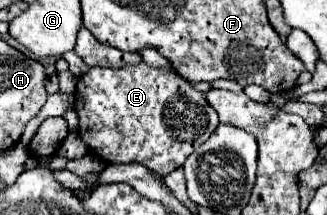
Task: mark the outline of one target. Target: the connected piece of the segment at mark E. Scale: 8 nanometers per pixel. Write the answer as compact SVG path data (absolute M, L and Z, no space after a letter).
M147 63L125 65L121 69L91 67L77 81L75 111L79 115L79 137L105 163L141 163L159 175L167 175L181 167L185 159L209 139L219 125L217 113L207 105L201 91L197 91L187 79L167 67L151 67Z

